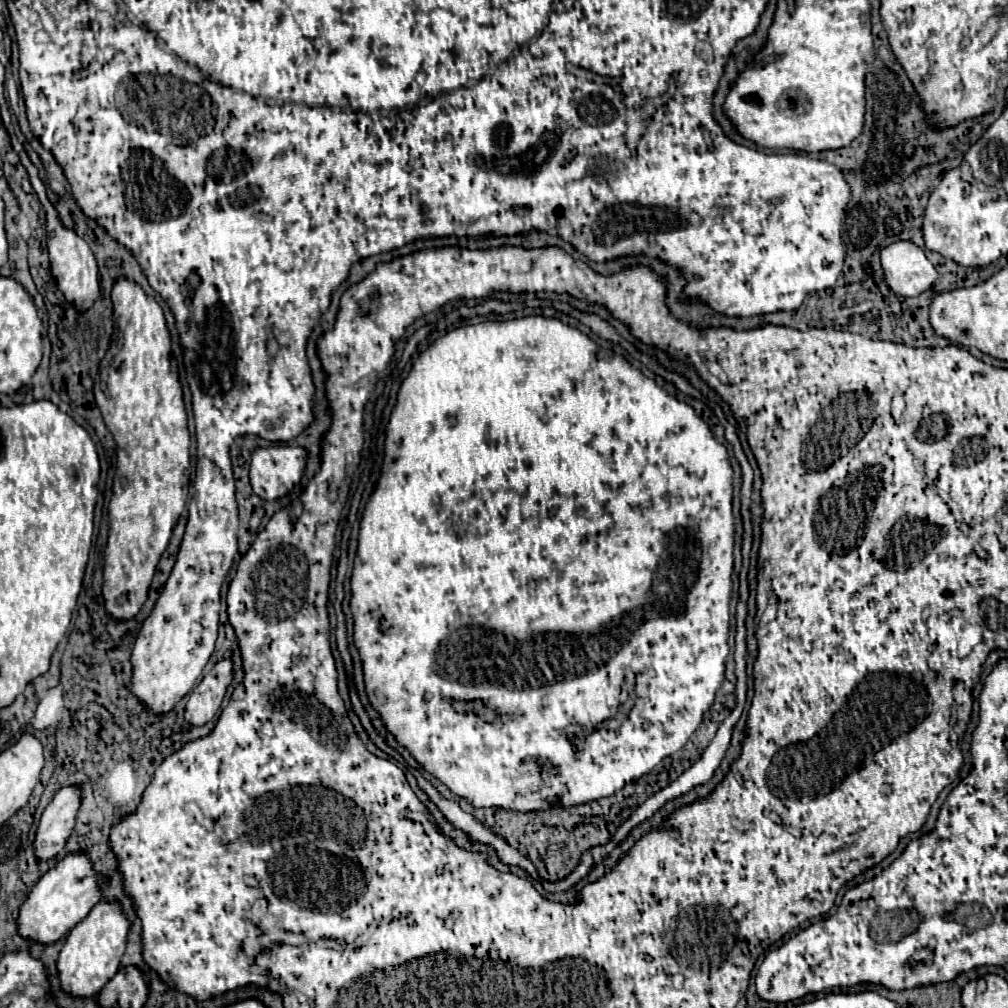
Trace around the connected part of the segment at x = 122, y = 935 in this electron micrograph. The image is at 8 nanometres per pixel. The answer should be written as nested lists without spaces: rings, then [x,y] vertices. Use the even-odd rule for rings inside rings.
[[[98,902],[90,910],[90,914],[70,930],[70,934],[60,950],[60,956],[56,962],[60,988],[74,998],[90,998],[90,996],[98,994],[104,988],[104,984],[120,968],[120,958],[126,948],[128,928],[130,928],[130,922],[120,912],[118,904]]]

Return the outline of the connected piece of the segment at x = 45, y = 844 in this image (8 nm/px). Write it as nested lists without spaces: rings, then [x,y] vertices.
[[[66,786],[58,790],[54,800],[46,806],[36,830],[34,854],[38,862],[50,862],[64,848],[66,838],[74,828],[76,810],[78,810],[78,788]]]

